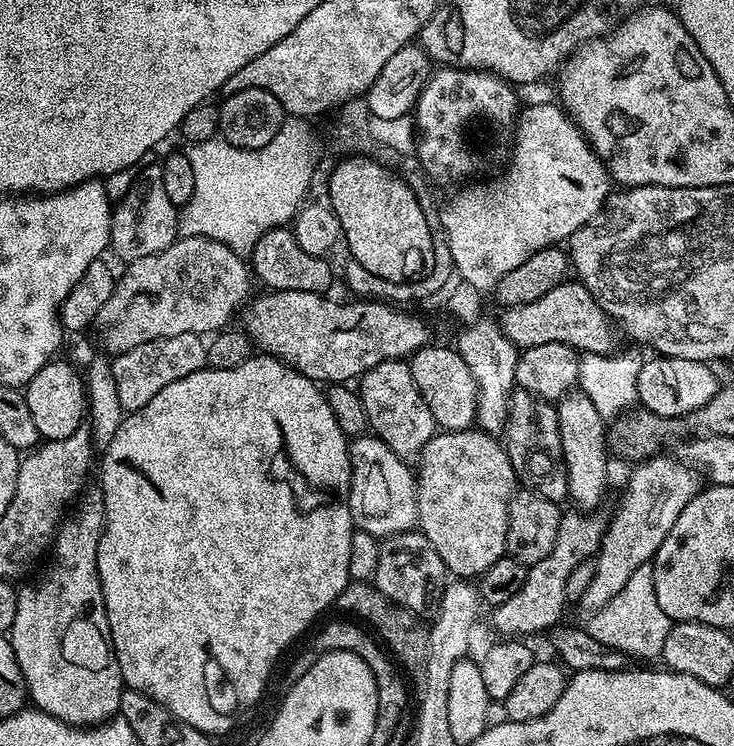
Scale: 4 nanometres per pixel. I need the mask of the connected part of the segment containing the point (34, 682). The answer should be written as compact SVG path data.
M98 486L85 487L75 501L74 507L65 515L54 541L54 547L51 549L50 556L53 556L56 561L52 564L52 569L44 576L44 581L41 584L36 584L33 588L20 588L16 593L16 601L18 602L18 610L14 614L14 626L10 633L12 641L12 649L16 655L18 666L22 670L22 678L26 685L27 695L30 697L31 703L39 708L41 712L56 716L60 719L61 725L68 724L96 724L92 726L100 726L111 716L115 717L120 710L120 699L126 687L122 674L120 673L120 663L116 657L116 651L112 645L112 631L108 625L106 618L106 610L104 609L104 595L102 594L102 582L98 574L98 542L100 535L104 533L104 492Z

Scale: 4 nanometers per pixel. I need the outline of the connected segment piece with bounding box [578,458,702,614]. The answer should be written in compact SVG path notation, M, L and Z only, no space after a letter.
M653 458L641 463L640 472L634 473L628 480L624 501L621 502L616 517L607 523L604 541L600 543L600 551L594 557L596 561L594 579L590 581L586 594L582 594L582 598L578 601L578 608L588 612L587 614L602 610L610 602L610 598L614 598L614 594L618 594L622 586L630 582L634 570L638 570L643 564L651 564L655 558L658 546L670 530L672 520L668 518L659 520L658 517L652 516L652 500L664 500L665 506L670 510L669 513L675 514L702 491L701 477L697 469L689 468L676 458L663 460Z

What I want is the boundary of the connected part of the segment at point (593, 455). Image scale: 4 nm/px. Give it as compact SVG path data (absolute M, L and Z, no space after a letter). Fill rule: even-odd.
M576 390L559 401L556 413L562 434L562 454L568 471L568 495L580 510L596 510L608 488L610 449L606 439L606 421L594 410L594 402Z

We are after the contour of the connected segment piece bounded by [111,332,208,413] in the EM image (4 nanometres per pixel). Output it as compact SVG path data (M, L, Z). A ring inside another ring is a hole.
M194 332L174 334L174 338L158 338L154 342L142 342L142 346L134 346L119 353L111 361L118 402L122 402L125 413L137 412L154 398L154 394L170 386L170 382L178 382L178 378L186 378L186 374L200 371L207 363L208 349L205 341Z

